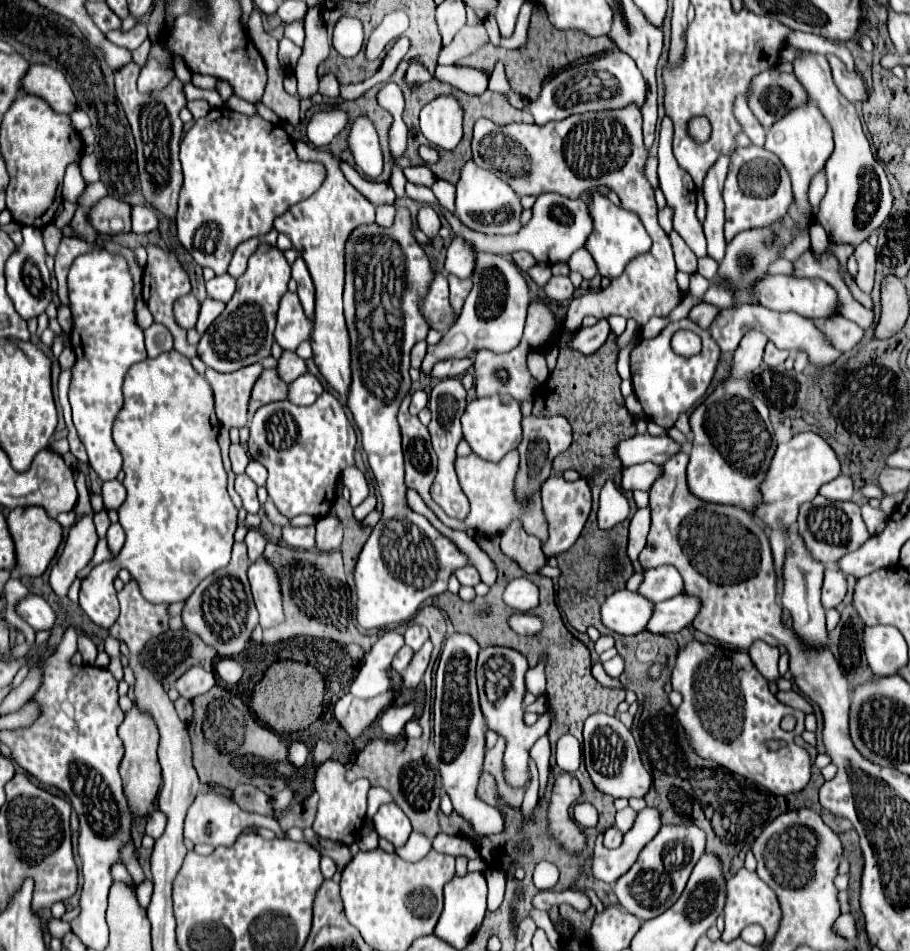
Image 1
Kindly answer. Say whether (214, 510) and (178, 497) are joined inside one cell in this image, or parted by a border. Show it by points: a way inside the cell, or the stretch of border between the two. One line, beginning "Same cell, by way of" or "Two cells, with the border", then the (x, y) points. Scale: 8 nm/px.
Same cell, by way of (196, 504)

